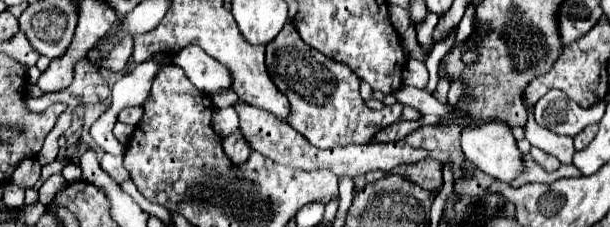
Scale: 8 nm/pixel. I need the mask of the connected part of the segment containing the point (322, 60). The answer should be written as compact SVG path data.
M286 23L278 37L266 45L266 69L274 85L290 101L288 123L320 149L368 143L380 129L396 123L404 107L402 103L396 103L382 111L368 109L358 91L358 75L348 65L338 63L304 43L292 23Z

